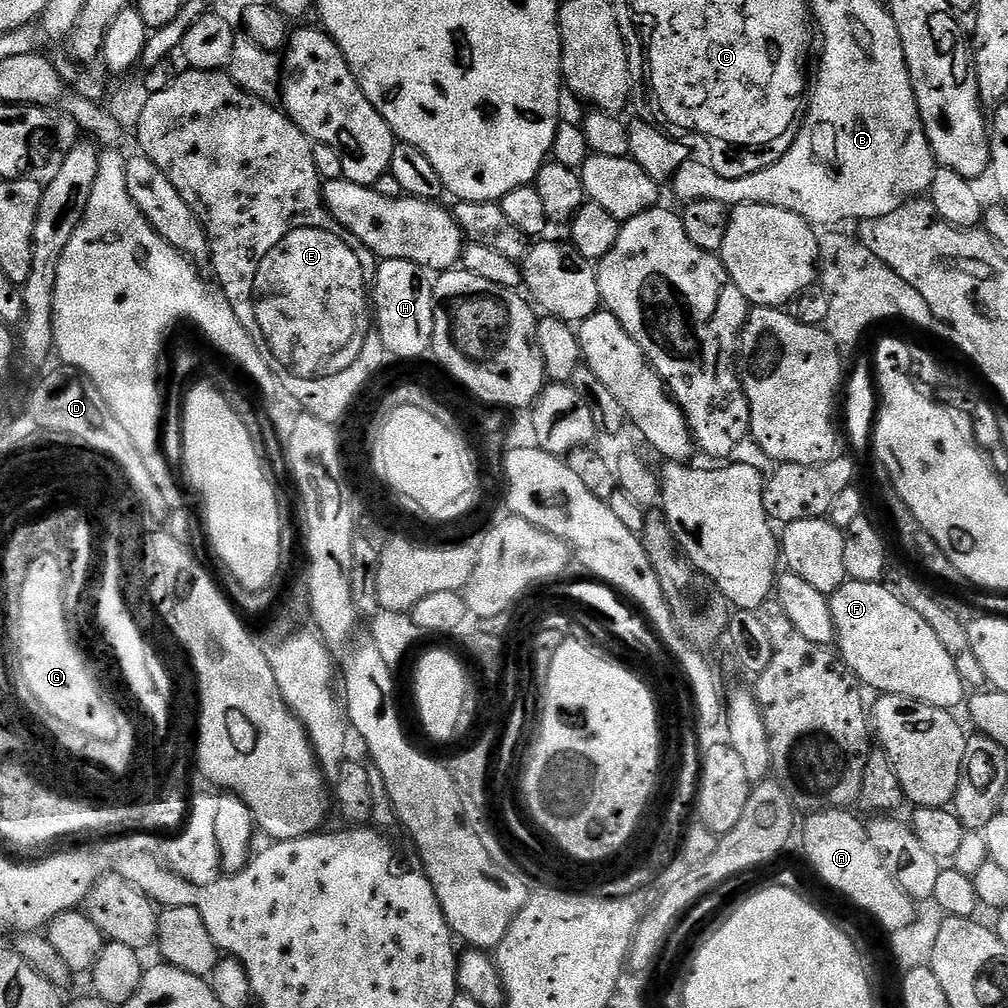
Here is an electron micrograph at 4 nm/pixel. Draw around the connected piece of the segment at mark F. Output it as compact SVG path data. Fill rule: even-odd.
M848 580L832 593L830 603L839 655L861 685L869 684L876 694L905 696L935 708L956 710L965 703L966 685L958 678L954 658L946 654L925 620L883 583Z

